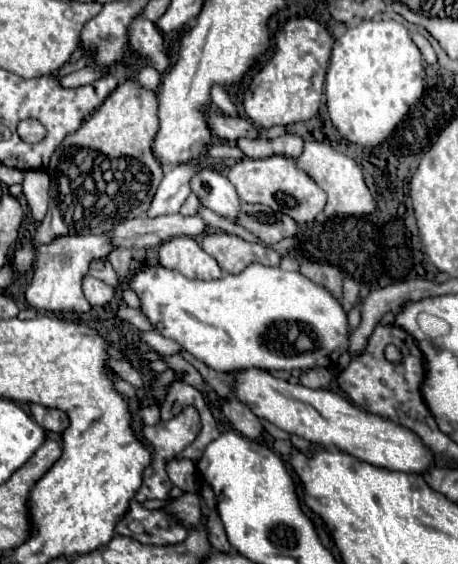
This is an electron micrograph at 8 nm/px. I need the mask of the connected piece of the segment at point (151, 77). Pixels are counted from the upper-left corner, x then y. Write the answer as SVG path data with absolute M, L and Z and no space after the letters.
M146 65L146 67L140 71L140 75L138 75L138 83L140 83L142 87L146 87L146 89L158 89L160 77L162 77L162 75L160 75L152 65Z

